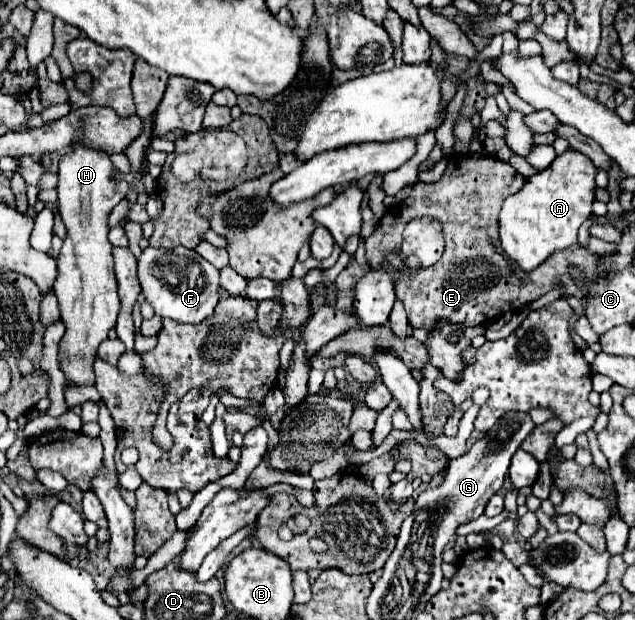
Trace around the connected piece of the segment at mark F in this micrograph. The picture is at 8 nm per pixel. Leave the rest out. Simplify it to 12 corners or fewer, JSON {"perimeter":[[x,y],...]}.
{"perimeter":[[186,246],[146,248],[142,294],[162,318],[200,324],[220,270]]}

